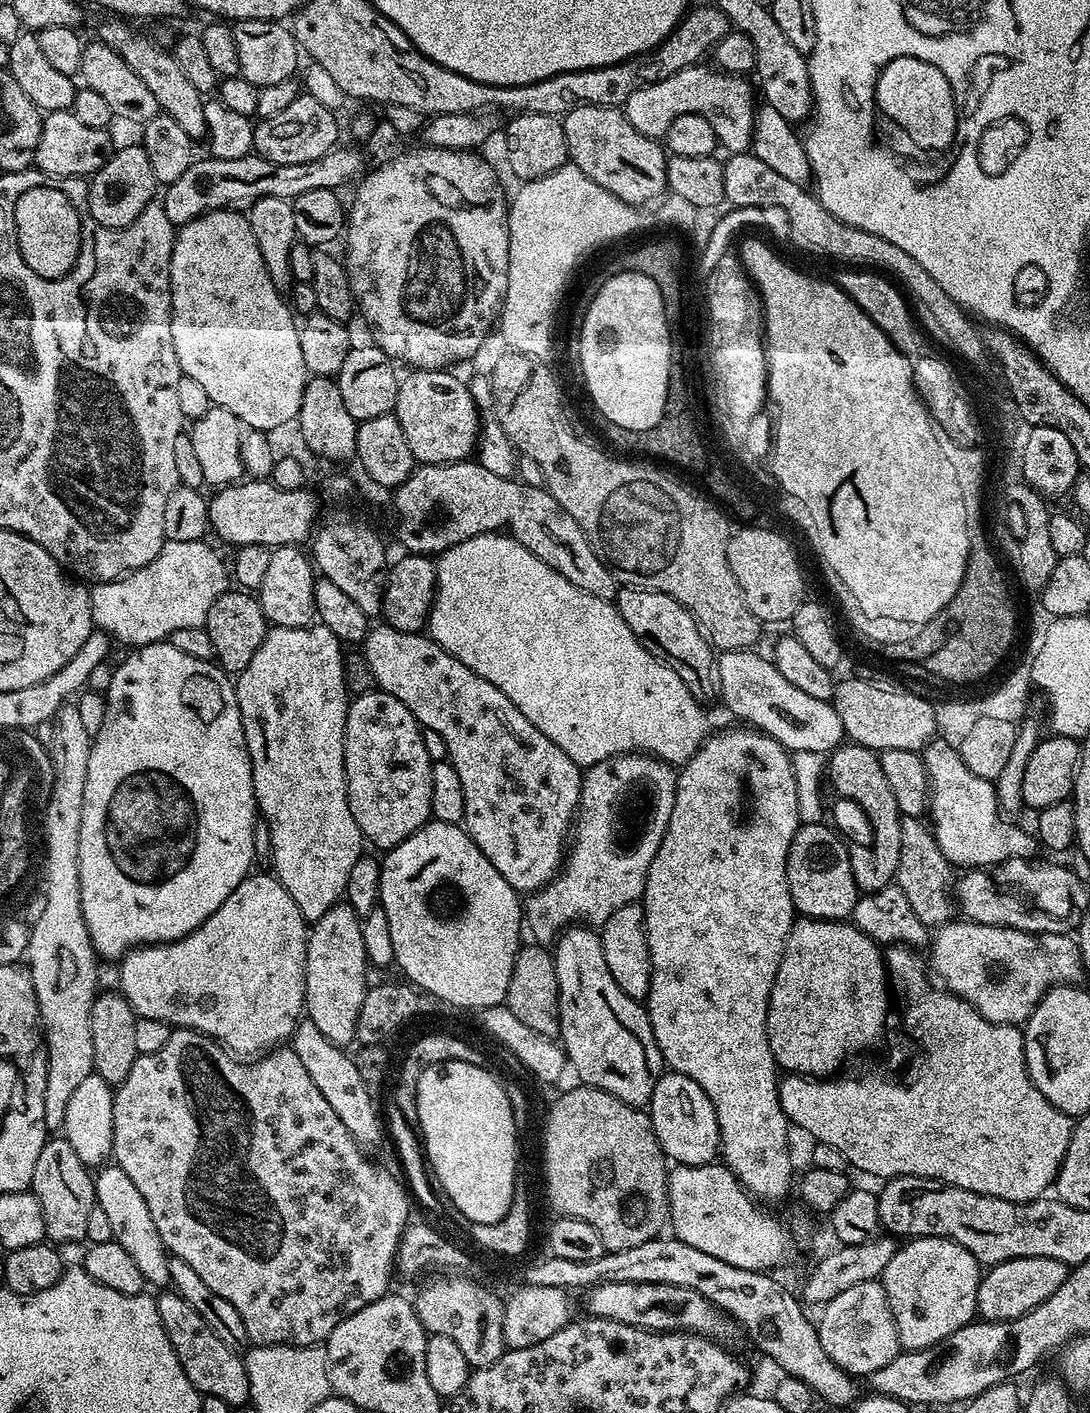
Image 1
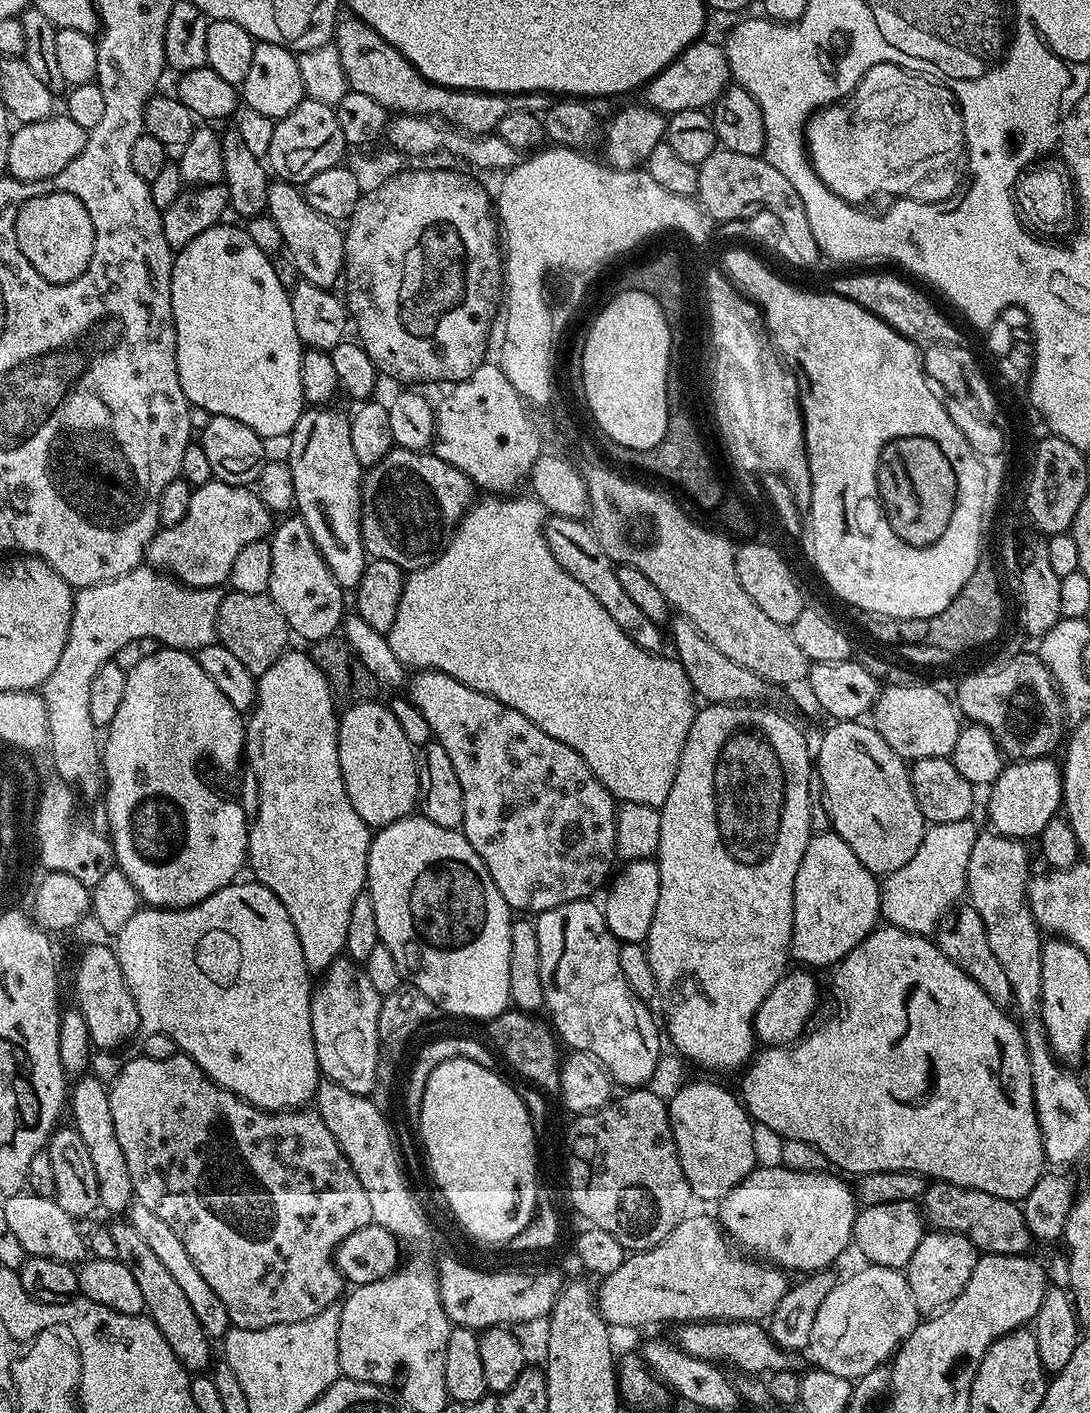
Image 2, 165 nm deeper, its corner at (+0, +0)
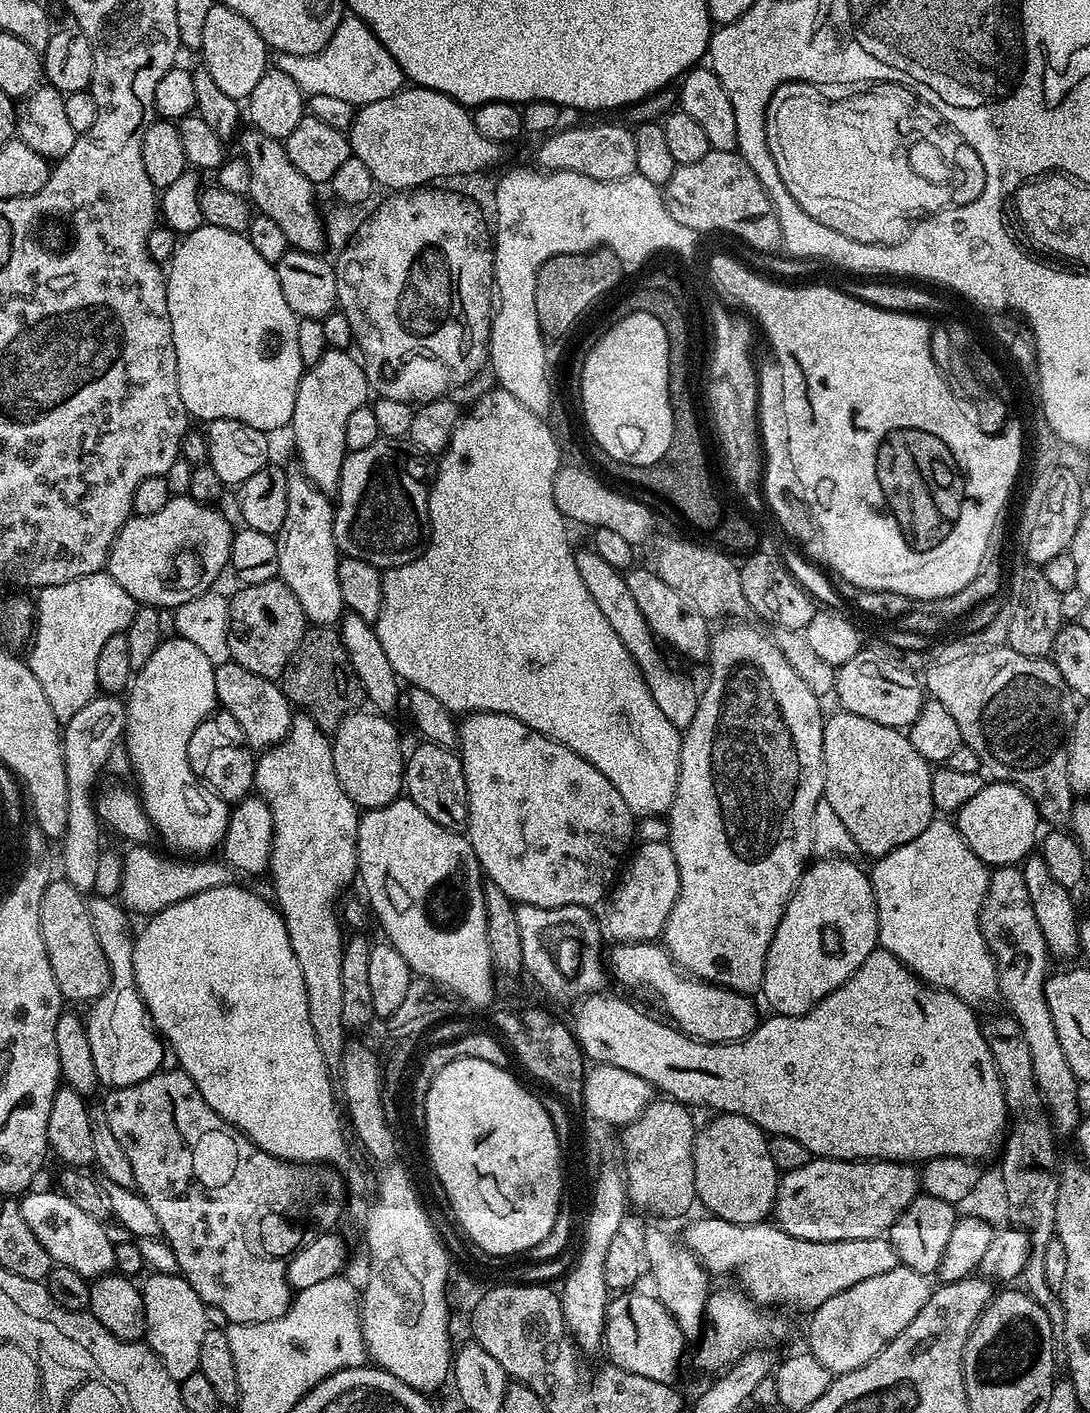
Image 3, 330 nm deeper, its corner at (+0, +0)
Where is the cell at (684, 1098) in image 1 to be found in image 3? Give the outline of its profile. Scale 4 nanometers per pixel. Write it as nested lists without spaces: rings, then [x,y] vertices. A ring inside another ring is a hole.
[[[716,1114],[711,1117],[713,1120],[708,1125],[701,1127],[696,1134],[694,1142],[694,1186],[696,1187],[696,1199],[702,1205],[705,1204],[707,1211],[726,1222],[735,1224],[758,1224],[767,1221],[773,1215],[776,1207],[776,1188],[780,1184],[781,1173],[777,1172],[774,1166],[774,1158],[770,1158],[769,1137],[754,1122],[750,1122],[745,1116],[729,1116],[727,1114]]]

